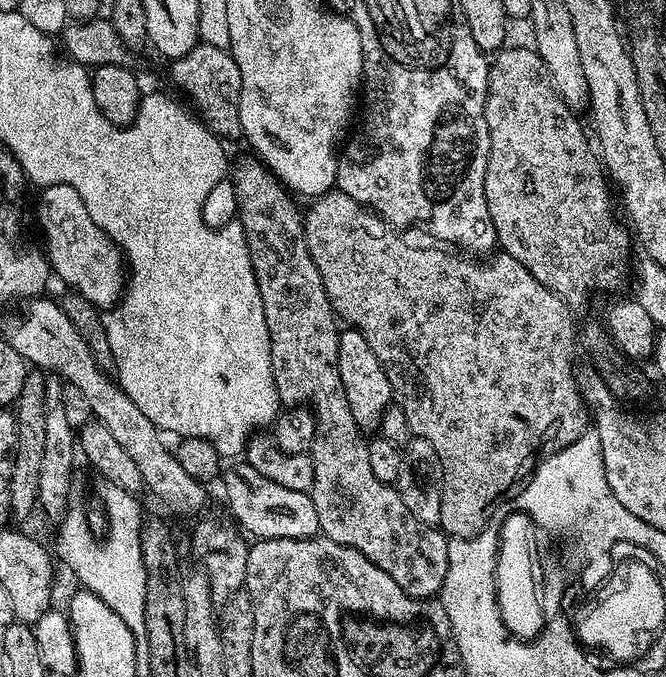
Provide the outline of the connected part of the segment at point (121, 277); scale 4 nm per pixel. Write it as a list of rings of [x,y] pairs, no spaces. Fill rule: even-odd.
[[[49,184],[41,192],[44,193],[36,208],[36,220],[44,235],[42,247],[55,279],[57,276],[65,280],[69,289],[88,299],[99,310],[119,304],[126,287],[126,261],[120,247],[92,221],[90,214],[86,214],[86,206],[74,186]]]

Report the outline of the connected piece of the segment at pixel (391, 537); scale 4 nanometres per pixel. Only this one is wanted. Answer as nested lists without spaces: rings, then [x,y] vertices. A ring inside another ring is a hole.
[[[251,158],[252,160],[240,160],[231,165],[230,180],[232,176],[232,192],[236,195],[236,212],[244,237],[248,243],[250,250],[250,262],[254,270],[254,278],[256,285],[260,291],[262,298],[262,310],[266,318],[266,330],[270,338],[270,366],[274,374],[274,386],[278,390],[278,398],[281,405],[290,408],[299,408],[301,406],[310,406],[314,418],[316,419],[316,429],[314,430],[314,446],[311,450],[312,461],[314,462],[314,486],[311,490],[312,501],[314,502],[314,510],[318,510],[318,522],[320,523],[320,532],[327,540],[338,542],[342,546],[348,546],[354,550],[358,550],[370,562],[374,562],[374,566],[378,566],[382,570],[386,570],[386,574],[390,574],[390,578],[394,578],[394,582],[398,582],[398,586],[406,594],[416,597],[417,600],[426,600],[435,597],[440,591],[440,587],[444,585],[446,578],[446,570],[448,569],[448,546],[449,537],[440,531],[439,527],[423,524],[410,514],[410,510],[406,508],[402,498],[399,496],[397,489],[391,484],[383,484],[378,482],[378,478],[374,478],[374,474],[370,467],[370,450],[368,449],[368,440],[365,433],[361,432],[358,422],[354,422],[354,414],[350,410],[350,402],[346,402],[346,394],[342,390],[342,378],[338,370],[338,342],[340,341],[341,329],[336,328],[338,325],[338,317],[332,311],[332,303],[330,298],[326,298],[326,286],[322,286],[322,274],[318,274],[318,266],[314,266],[314,258],[310,258],[310,250],[304,241],[304,221],[302,219],[301,209],[296,209],[297,201],[293,195],[288,192],[283,184],[277,180],[276,175],[271,172],[265,165],[263,160],[259,158]]]

